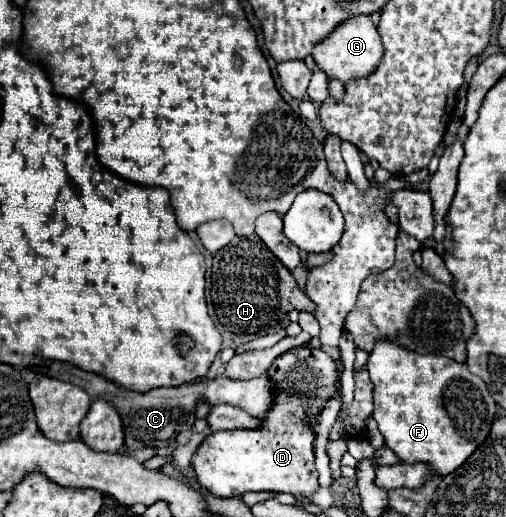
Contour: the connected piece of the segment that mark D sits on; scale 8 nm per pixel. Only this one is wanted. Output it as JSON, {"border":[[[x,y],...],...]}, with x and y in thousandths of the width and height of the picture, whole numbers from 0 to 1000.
{"border":[[[583,673],[559,685],[543,704],[532,712],[536,735],[547,743],[543,781],[536,785],[532,801],[524,805],[520,828],[508,832],[441,832],[413,839],[389,867],[377,886],[389,932],[429,963],[457,963],[476,959],[484,952],[571,952],[579,959],[615,959],[626,944],[626,909],[619,890],[619,839],[607,824],[607,809],[615,801],[630,801],[646,774],[662,762],[662,743],[670,739],[670,712],[666,700],[642,685],[638,677],[623,673]]]}

